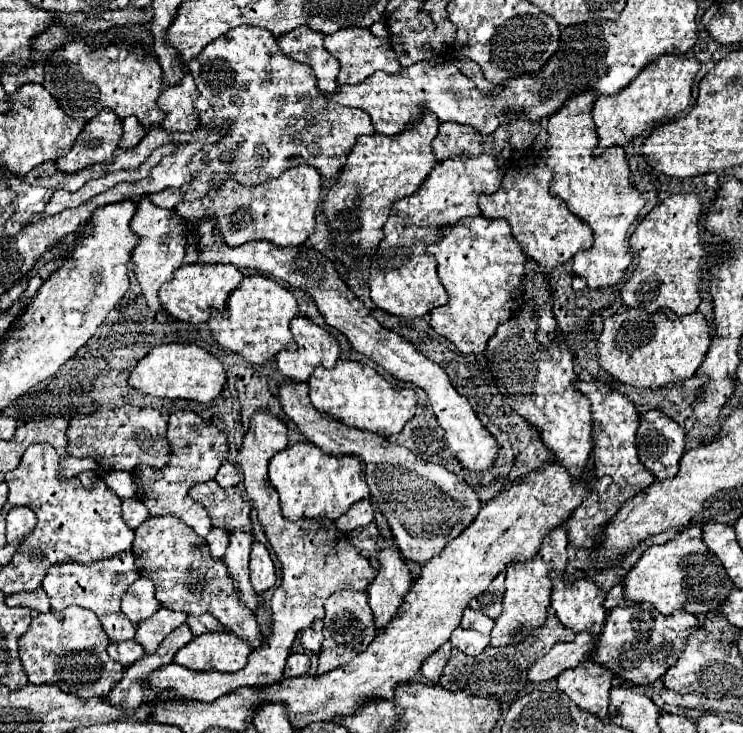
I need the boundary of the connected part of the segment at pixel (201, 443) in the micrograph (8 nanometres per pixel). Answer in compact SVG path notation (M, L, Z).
M176 410L168 418L168 434L166 440L172 448L170 462L156 470L150 466L138 466L132 472L132 480L138 484L138 498L142 504L148 508L150 516L162 516L170 514L180 518L184 524L194 528L198 536L206 536L212 528L208 510L204 510L202 504L194 502L188 494L188 490L198 484L198 482L208 482L214 480L218 468L222 462L228 458L228 440L222 430L218 430L212 422L202 420L196 412L186 412L186 410Z

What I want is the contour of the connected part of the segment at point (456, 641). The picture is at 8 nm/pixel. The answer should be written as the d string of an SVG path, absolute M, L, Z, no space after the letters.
M456 628L452 632L452 638L450 638L450 644L458 650L462 650L464 654L470 654L470 656L476 656L480 654L488 644L490 644L490 636L484 636L484 634L478 634L478 632L472 632L472 630L462 630L462 628Z

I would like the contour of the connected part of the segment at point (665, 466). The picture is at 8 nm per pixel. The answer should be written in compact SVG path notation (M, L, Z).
M650 410L640 418L636 436L638 458L656 478L674 478L680 456L686 448L684 428L664 416L660 410Z

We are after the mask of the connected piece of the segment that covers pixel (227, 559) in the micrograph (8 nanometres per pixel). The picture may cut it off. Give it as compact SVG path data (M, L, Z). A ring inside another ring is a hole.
M232 530L230 532L230 544L226 548L224 554L224 564L228 566L236 590L240 592L244 604L248 604L248 608L252 608L252 612L256 612L256 592L250 584L248 578L248 554L250 554L250 546L252 546L252 536L244 530Z

